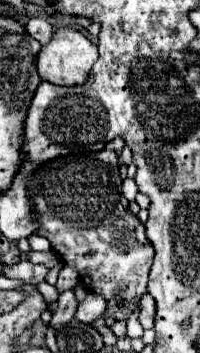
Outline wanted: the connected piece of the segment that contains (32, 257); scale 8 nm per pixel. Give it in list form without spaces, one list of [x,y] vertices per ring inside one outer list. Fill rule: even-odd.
[[[30,250],[29,261],[33,264],[43,264],[48,269],[51,269],[60,262],[60,257],[53,250],[52,252],[37,252]]]

